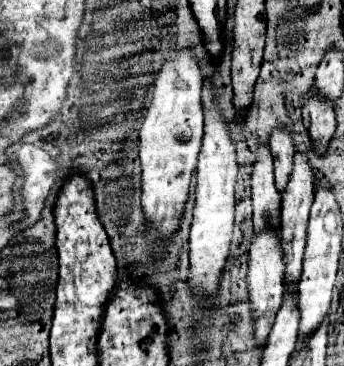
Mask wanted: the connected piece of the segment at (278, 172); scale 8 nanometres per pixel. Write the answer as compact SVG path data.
M274 127L270 133L270 151L274 157L274 177L276 189L282 193L290 179L292 157L294 157L294 141L284 127Z

